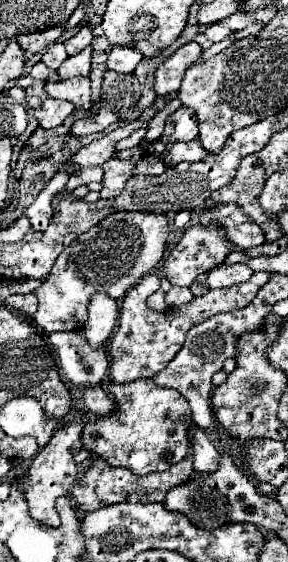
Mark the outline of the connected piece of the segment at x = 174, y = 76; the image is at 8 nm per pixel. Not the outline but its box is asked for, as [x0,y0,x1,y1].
[155,42,201,96]

